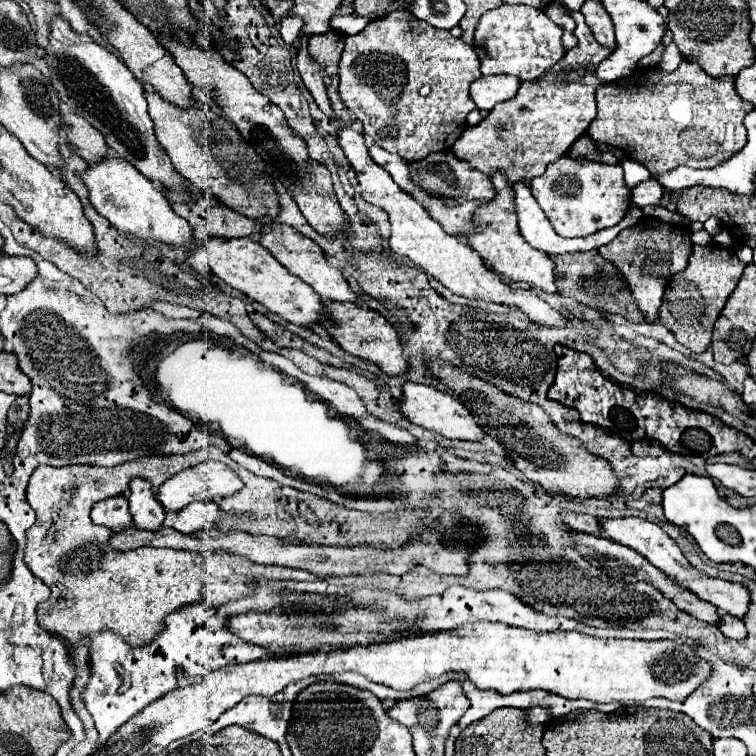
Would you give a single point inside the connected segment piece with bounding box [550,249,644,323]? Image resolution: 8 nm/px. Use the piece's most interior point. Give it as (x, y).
(587, 278)

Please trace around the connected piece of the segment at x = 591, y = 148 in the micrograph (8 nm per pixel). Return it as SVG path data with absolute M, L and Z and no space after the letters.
M582 135L572 147L570 147L570 157L576 157L576 155L580 155L580 157L592 157L596 153L596 145L594 145L594 141L588 137L588 135Z

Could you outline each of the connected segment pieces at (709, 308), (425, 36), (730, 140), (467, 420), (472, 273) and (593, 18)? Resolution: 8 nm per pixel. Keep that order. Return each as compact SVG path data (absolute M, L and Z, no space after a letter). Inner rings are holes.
M716 243L706 247L694 245L688 267L682 273L674 275L670 285L666 287L660 307L660 323L664 323L674 333L678 343L686 345L694 353L706 351L710 347L712 327L724 309L726 299L736 289L744 267L746 263L736 257L734 249L726 249Z
M392 11L390 15L372 21L362 33L346 37L346 47L340 59L340 99L350 115L364 125L364 135L370 135L376 145L400 155L404 161L426 159L434 151L448 151L460 133L466 129L466 115L476 109L470 99L470 83L480 77L480 59L472 45L452 37L450 31L434 29L416 19L408 11ZM430 85L432 97L420 97L420 87Z
M686 59L674 73L666 73L656 67L642 67L642 73L638 69L632 75L618 79L616 83L602 85L596 91L596 101L598 101L598 115L590 123L588 135L596 143L618 147L624 155L646 165L654 175L672 171L680 165L688 165L692 169L708 169L724 163L744 147L746 127L742 121L744 115L754 111L752 103L742 101L736 95L732 77L714 79L696 63Z
M406 381L402 385L402 399L396 403L398 411L410 419L410 423L420 425L424 429L432 429L436 433L442 433L448 439L464 439L464 441L480 441L484 431L480 429L480 425L476 425L476 421L472 419L470 411L458 401L454 399L450 393L428 387L428 385L420 385L420 383L412 383Z
M344 127L338 131L338 145L342 147L346 159L350 161L352 169L356 171L358 183L360 183L360 193L364 201L382 207L392 223L392 233L388 239L388 247L392 253L408 257L416 267L424 269L428 275L432 275L436 281L440 281L444 287L454 291L456 295L462 295L466 299L484 299L484 301L494 301L502 303L508 307L518 307L522 309L534 323L548 325L548 327L566 327L568 321L552 309L546 301L542 301L538 295L534 295L530 289L510 289L494 271L490 271L480 255L472 251L470 245L462 243L458 237L448 235L440 223L436 223L416 199L412 199L406 191L402 191L390 175L372 163L372 157L368 155L368 149L364 145L364 135L352 131L350 127Z
M586 1L582 5L582 15L586 17L588 27L592 29L596 41L608 49L616 49L616 39L614 39L614 27L612 21L602 7L600 1Z

